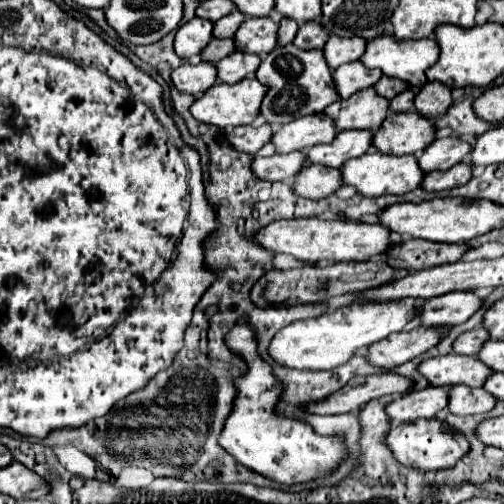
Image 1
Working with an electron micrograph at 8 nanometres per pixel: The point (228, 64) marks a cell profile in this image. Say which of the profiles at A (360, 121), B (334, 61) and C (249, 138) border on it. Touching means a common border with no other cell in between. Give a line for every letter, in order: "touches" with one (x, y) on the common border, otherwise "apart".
A: apart
B: apart
C: apart

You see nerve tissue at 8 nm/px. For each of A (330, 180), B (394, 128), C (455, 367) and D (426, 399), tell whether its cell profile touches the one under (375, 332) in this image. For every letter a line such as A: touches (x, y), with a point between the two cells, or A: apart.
A: apart
B: apart
C: apart
D: apart

